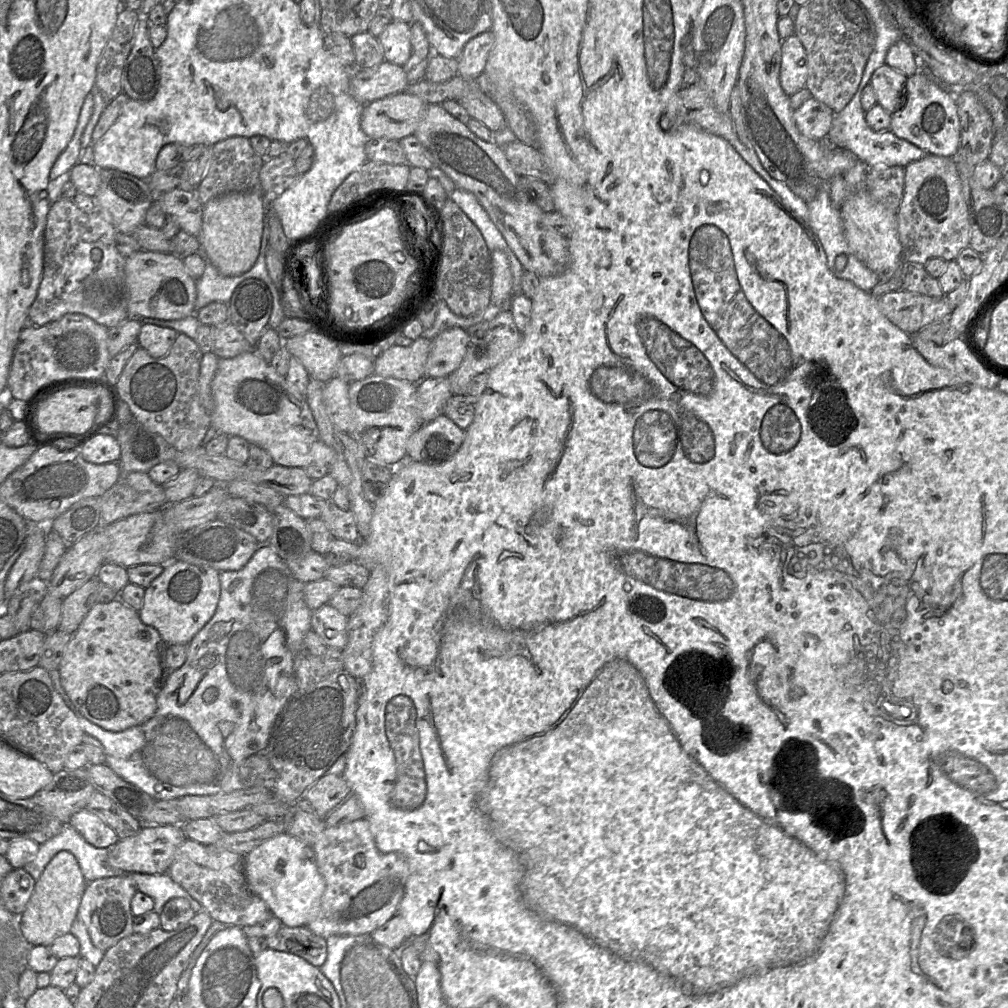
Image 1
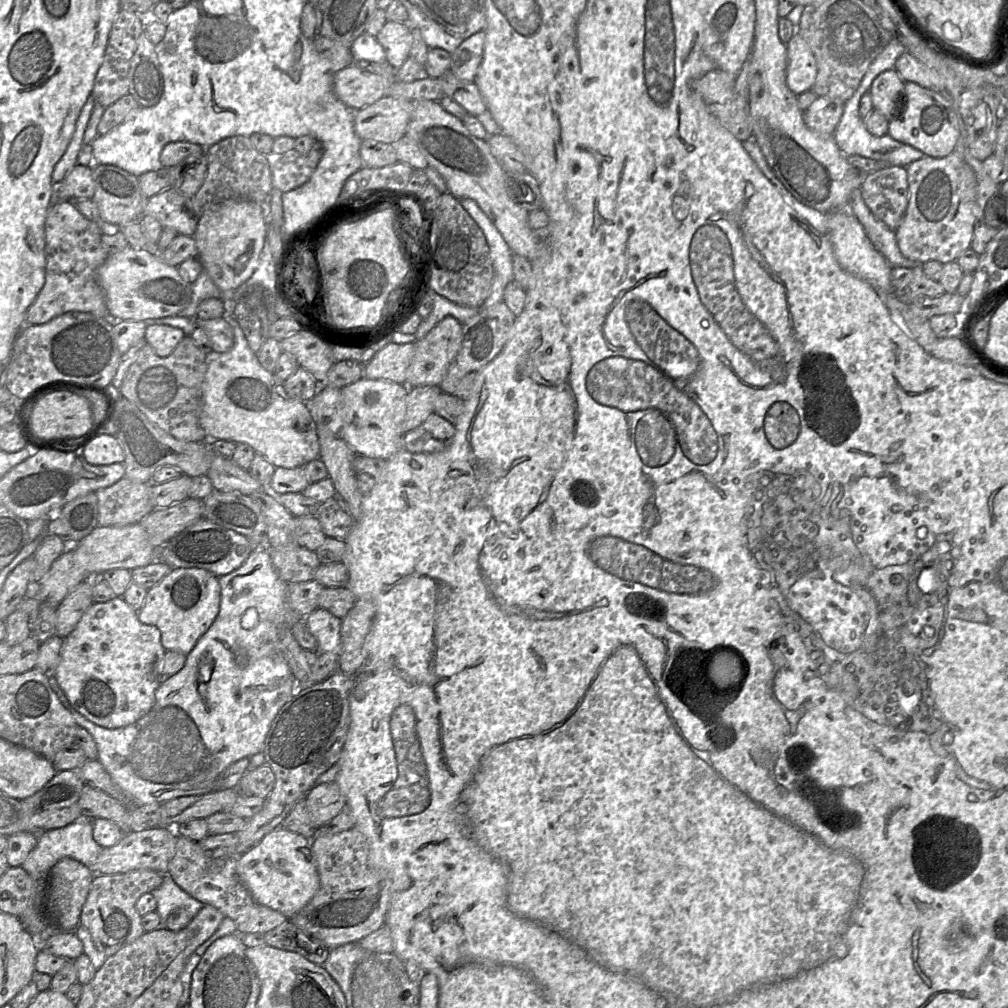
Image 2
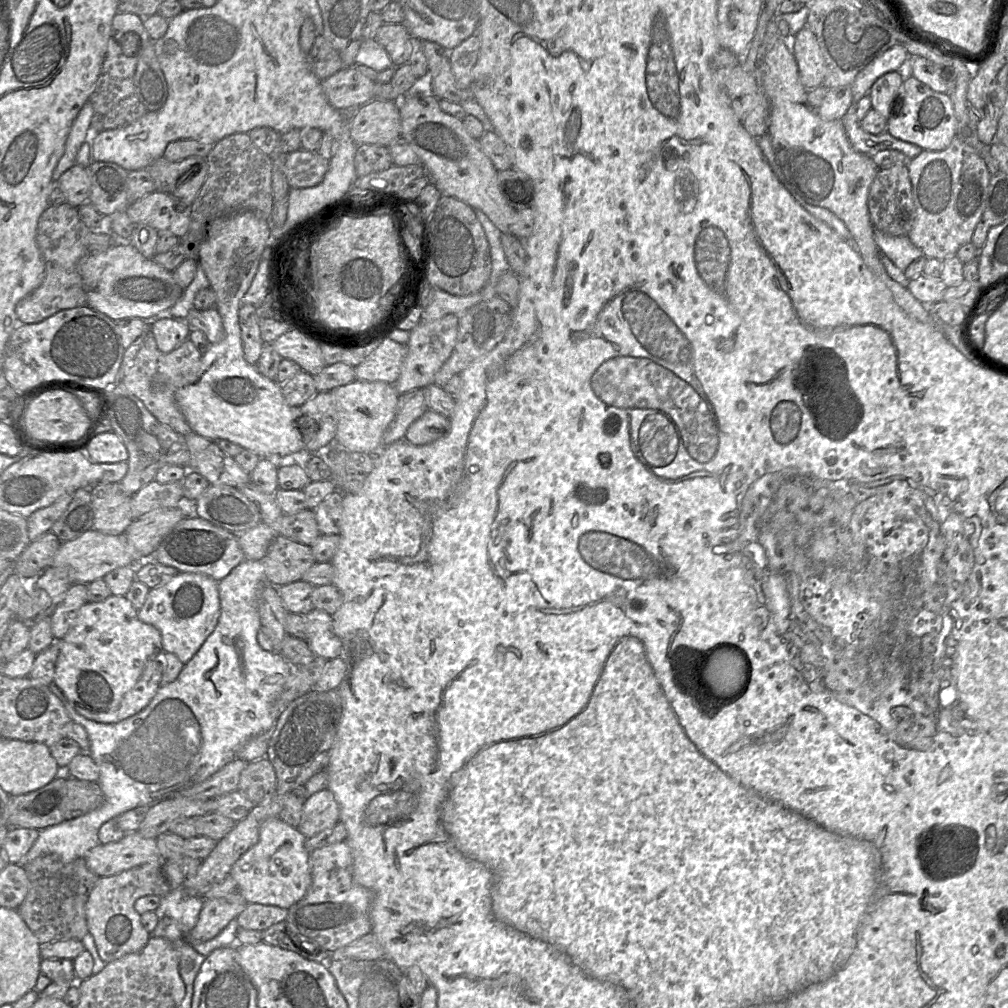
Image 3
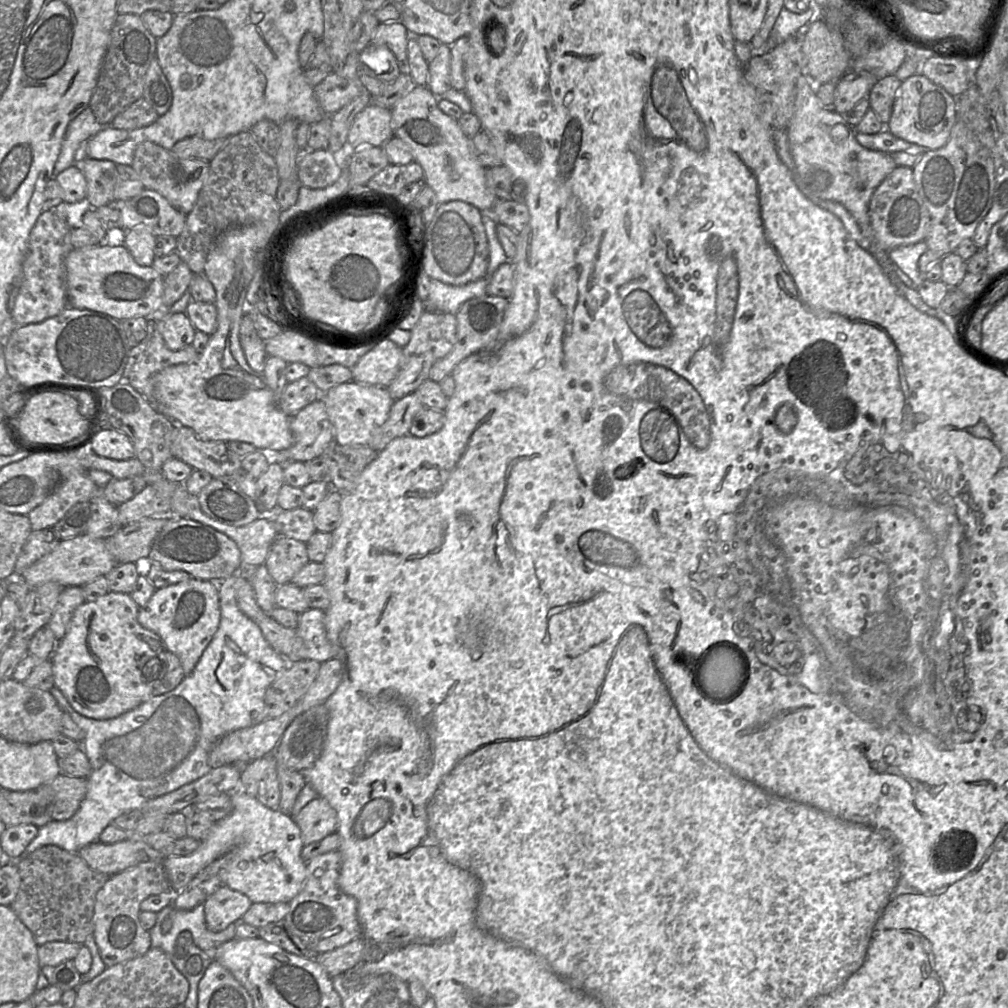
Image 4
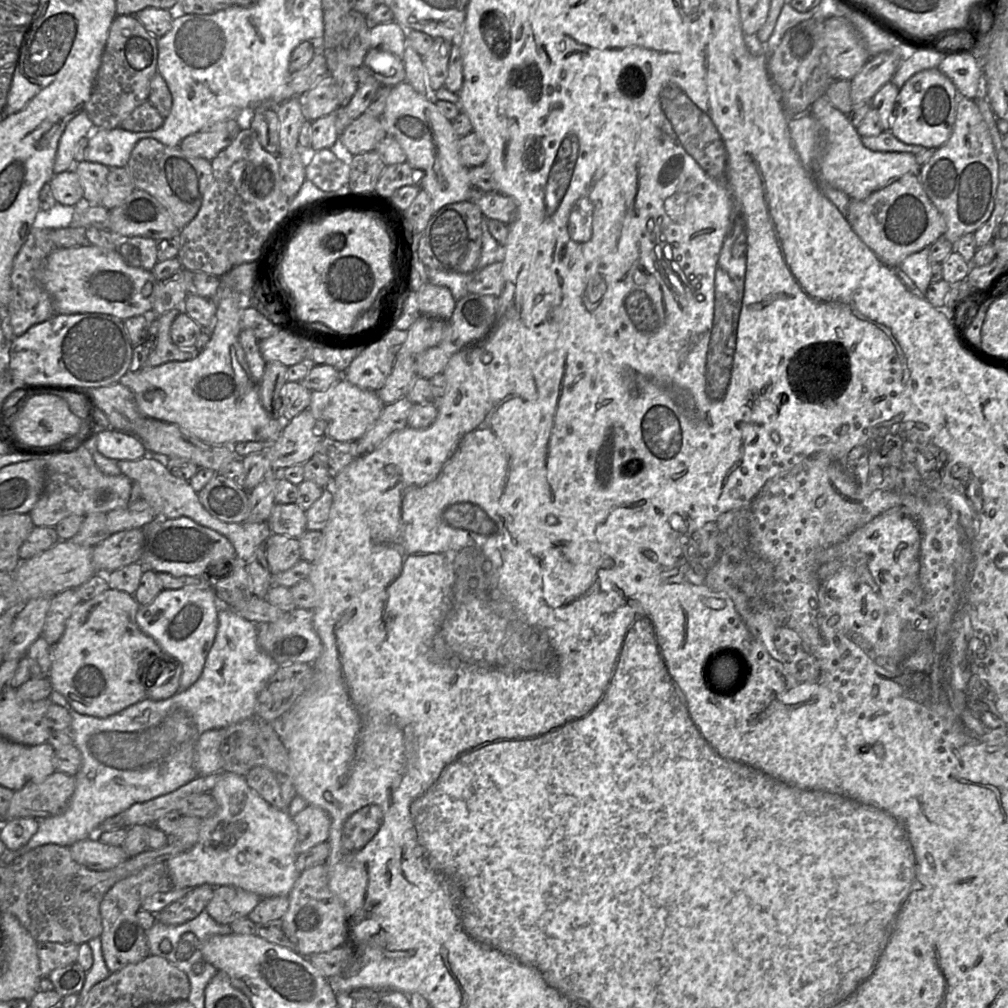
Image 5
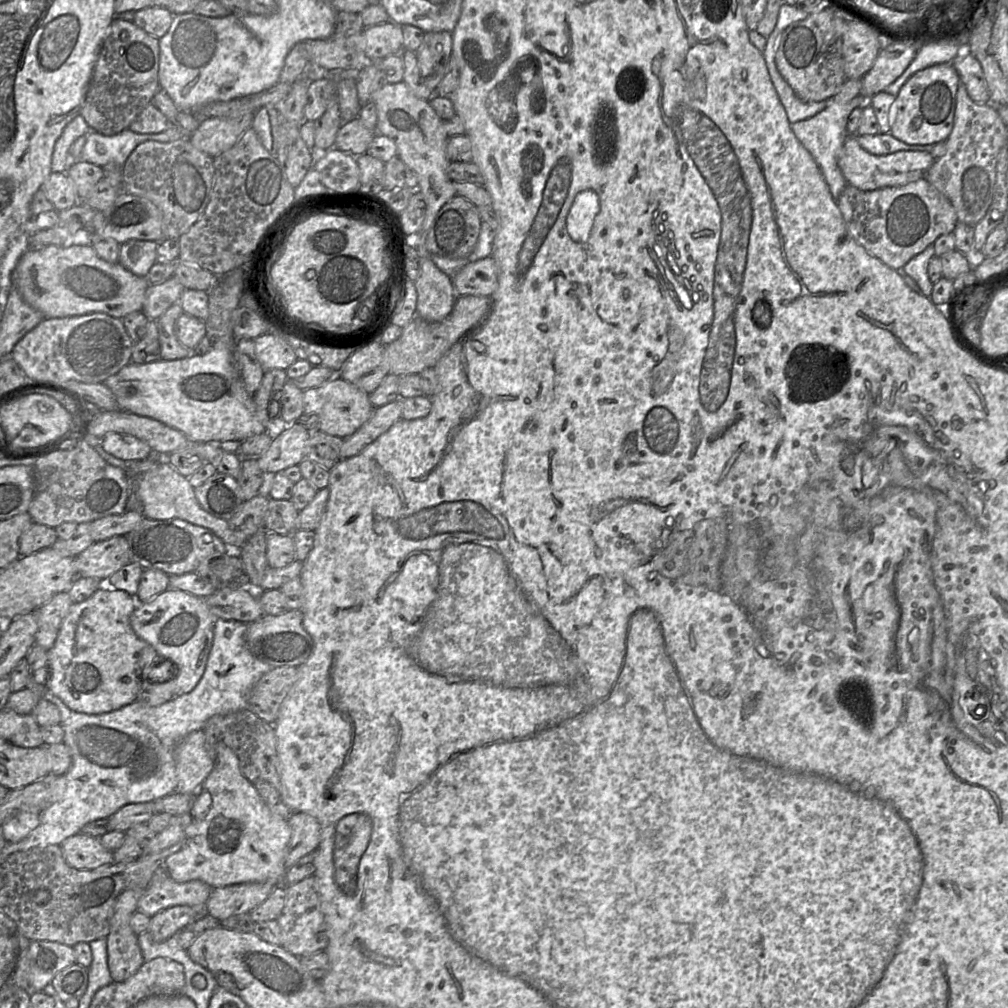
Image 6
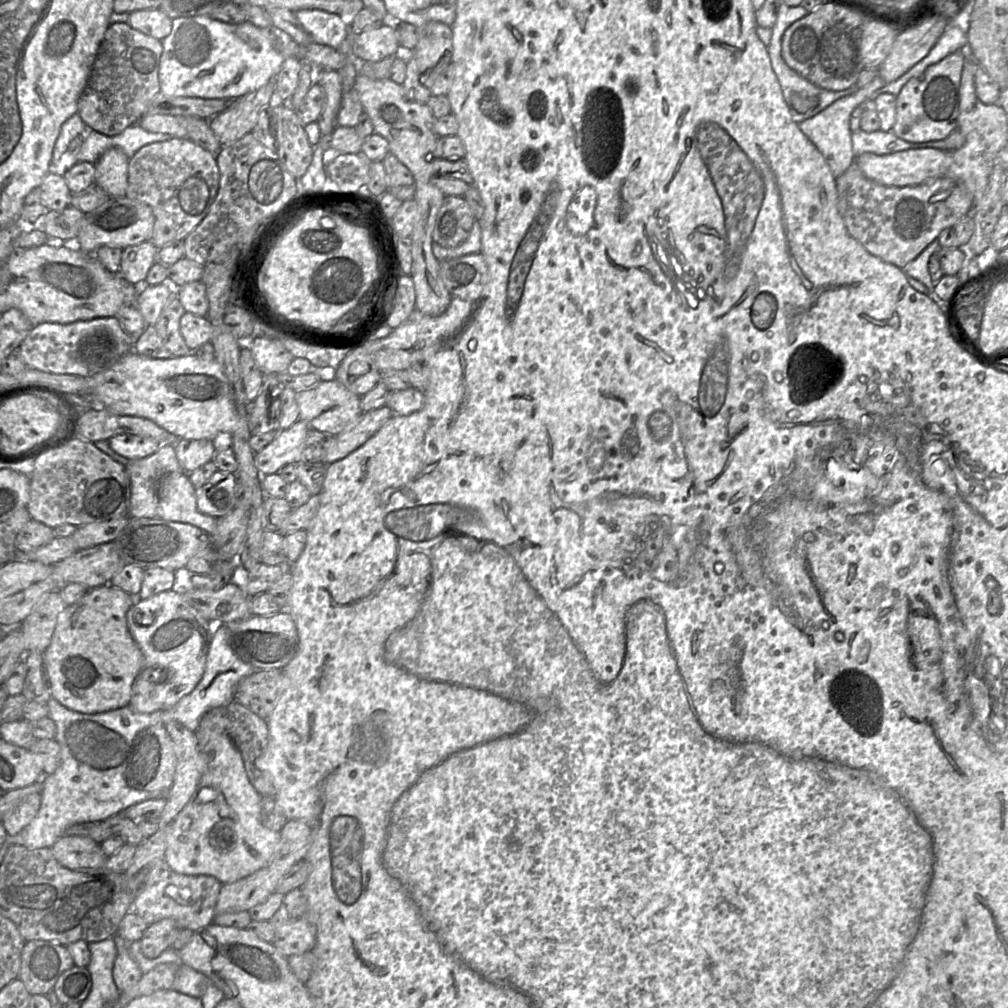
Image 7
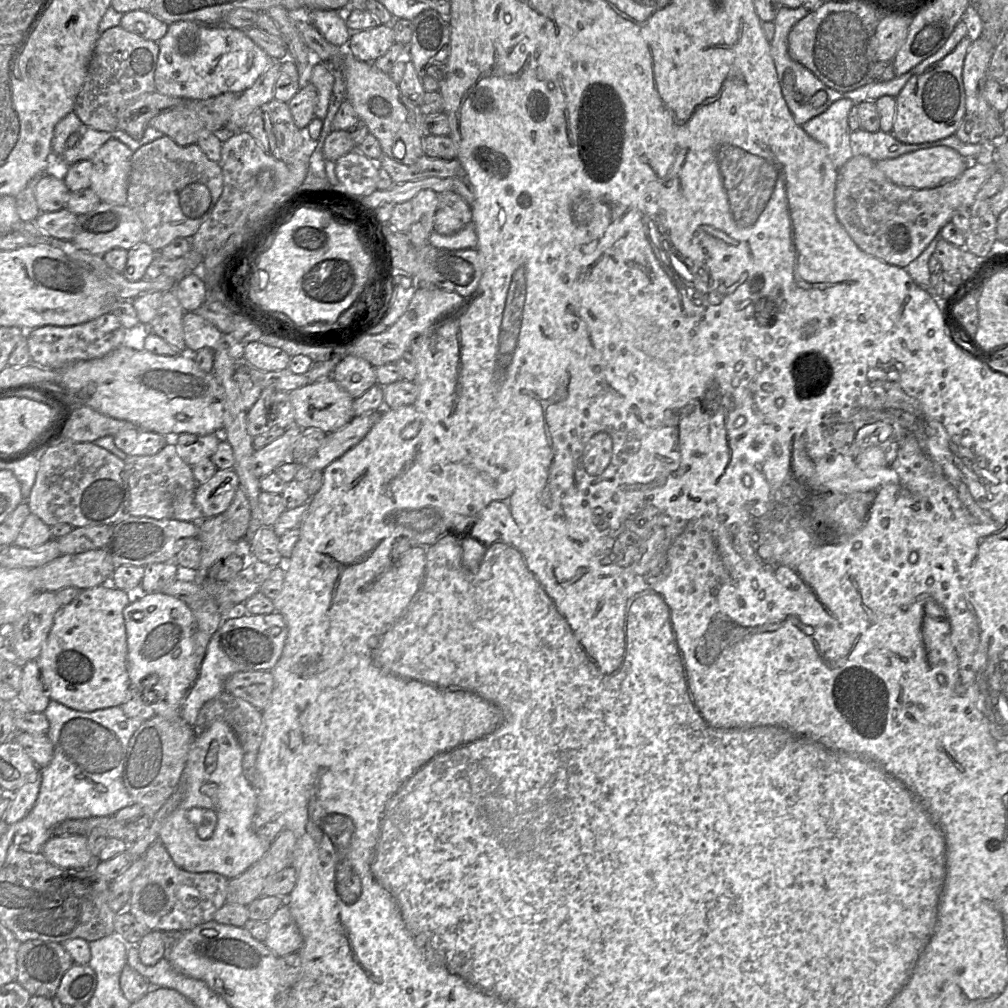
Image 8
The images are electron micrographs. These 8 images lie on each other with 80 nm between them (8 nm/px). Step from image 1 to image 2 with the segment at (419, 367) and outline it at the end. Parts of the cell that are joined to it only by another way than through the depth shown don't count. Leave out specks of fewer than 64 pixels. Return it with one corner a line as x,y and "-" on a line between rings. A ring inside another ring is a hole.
390,342
364,365
363,377
405,384
406,371
415,353
415,343

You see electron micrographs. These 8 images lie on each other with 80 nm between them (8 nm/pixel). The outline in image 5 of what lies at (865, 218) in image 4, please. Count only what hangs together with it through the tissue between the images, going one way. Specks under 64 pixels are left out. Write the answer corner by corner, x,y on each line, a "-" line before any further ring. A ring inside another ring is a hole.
826,96
817,99
806,113
812,114
825,132
826,145
819,159
819,175
828,185
846,193
850,199
864,200
873,192
895,182
907,173
918,174
920,165
916,156
909,152
875,152
866,148
861,142
861,136
848,121
846,114
834,108

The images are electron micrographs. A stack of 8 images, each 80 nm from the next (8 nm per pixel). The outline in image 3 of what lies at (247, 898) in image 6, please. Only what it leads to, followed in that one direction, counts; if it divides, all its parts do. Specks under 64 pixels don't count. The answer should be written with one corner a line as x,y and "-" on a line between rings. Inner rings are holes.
225,898
204,899
198,921
186,935
186,942
205,942
217,936
246,908
247,902
231,903

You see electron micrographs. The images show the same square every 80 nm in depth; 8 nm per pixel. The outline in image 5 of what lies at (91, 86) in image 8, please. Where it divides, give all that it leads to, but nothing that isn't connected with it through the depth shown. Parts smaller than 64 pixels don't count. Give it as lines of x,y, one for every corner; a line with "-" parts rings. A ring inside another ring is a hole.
116,15
109,29
101,65
84,111
100,129
118,128
132,111
148,101
150,82
157,71
157,38
132,15

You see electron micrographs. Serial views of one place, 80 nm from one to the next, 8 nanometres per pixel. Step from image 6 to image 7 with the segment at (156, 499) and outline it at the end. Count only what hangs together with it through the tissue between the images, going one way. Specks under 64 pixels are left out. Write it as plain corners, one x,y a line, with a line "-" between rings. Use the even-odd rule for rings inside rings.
172,472
164,476
158,484
157,518
189,523
212,535
217,518
198,510
195,489
188,473

